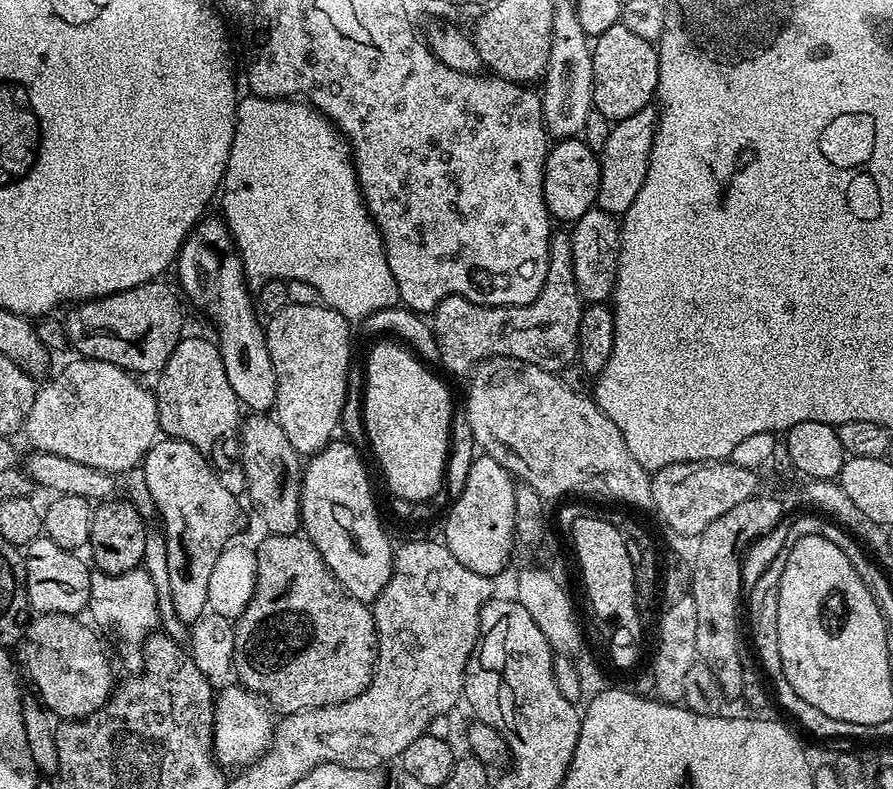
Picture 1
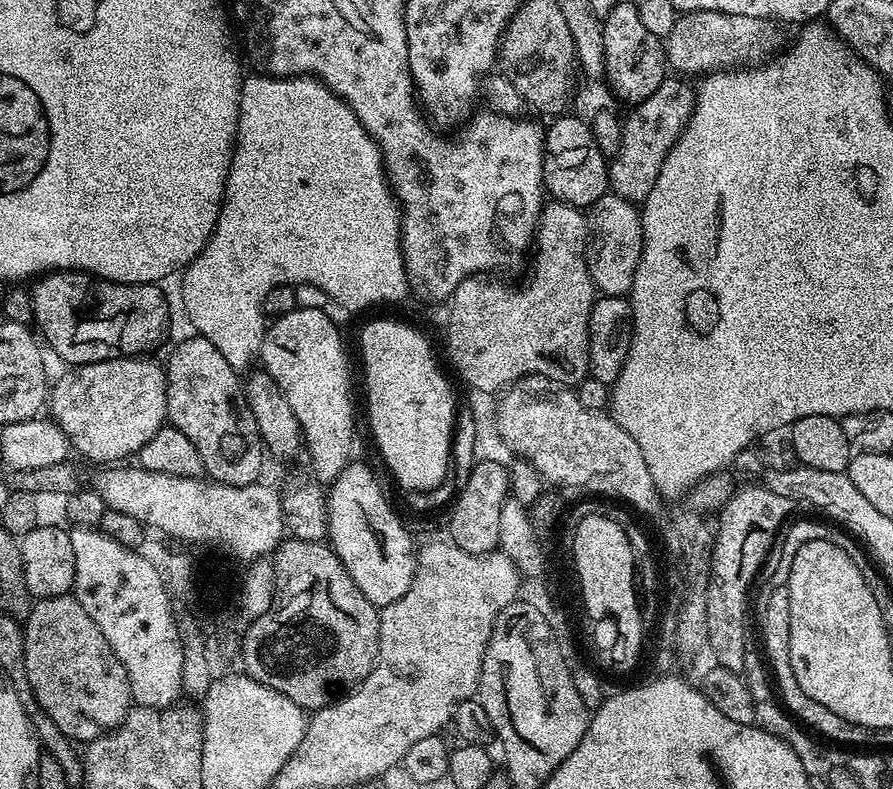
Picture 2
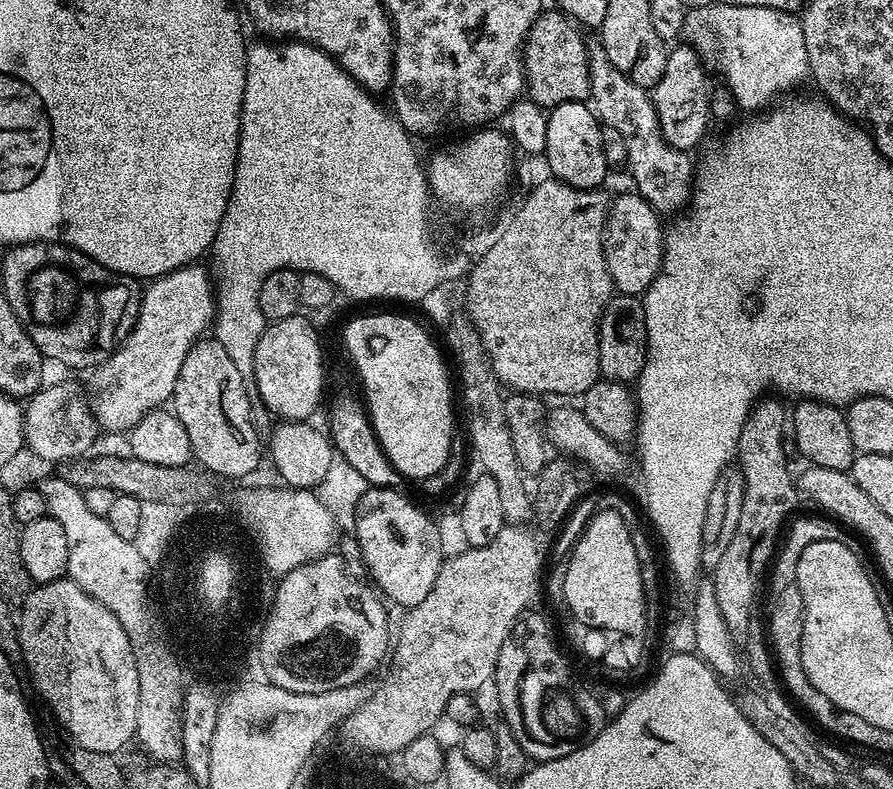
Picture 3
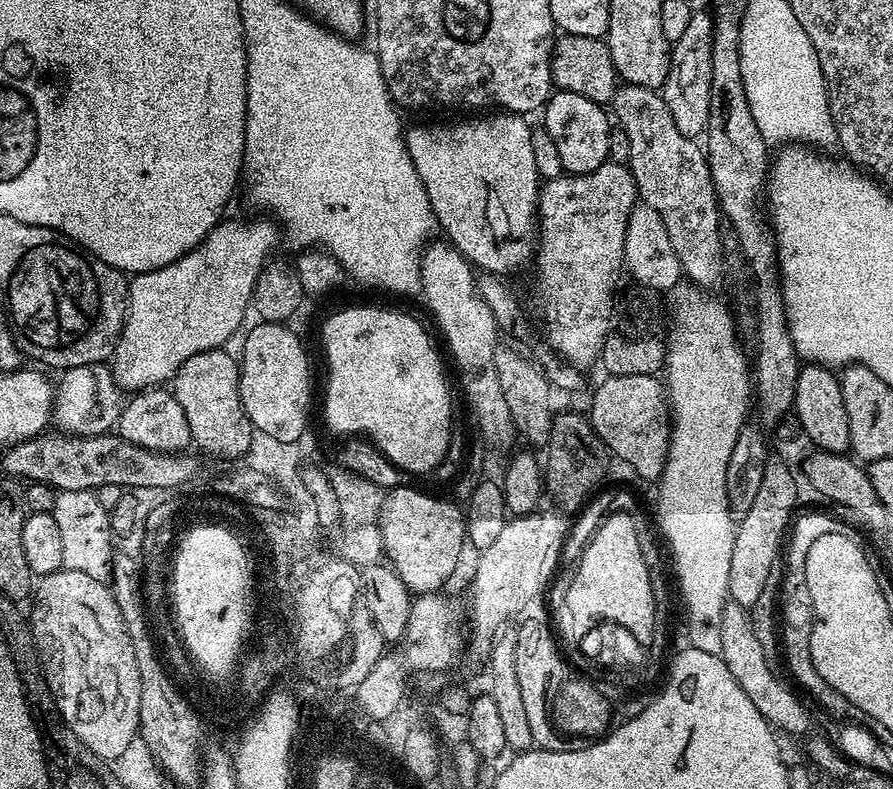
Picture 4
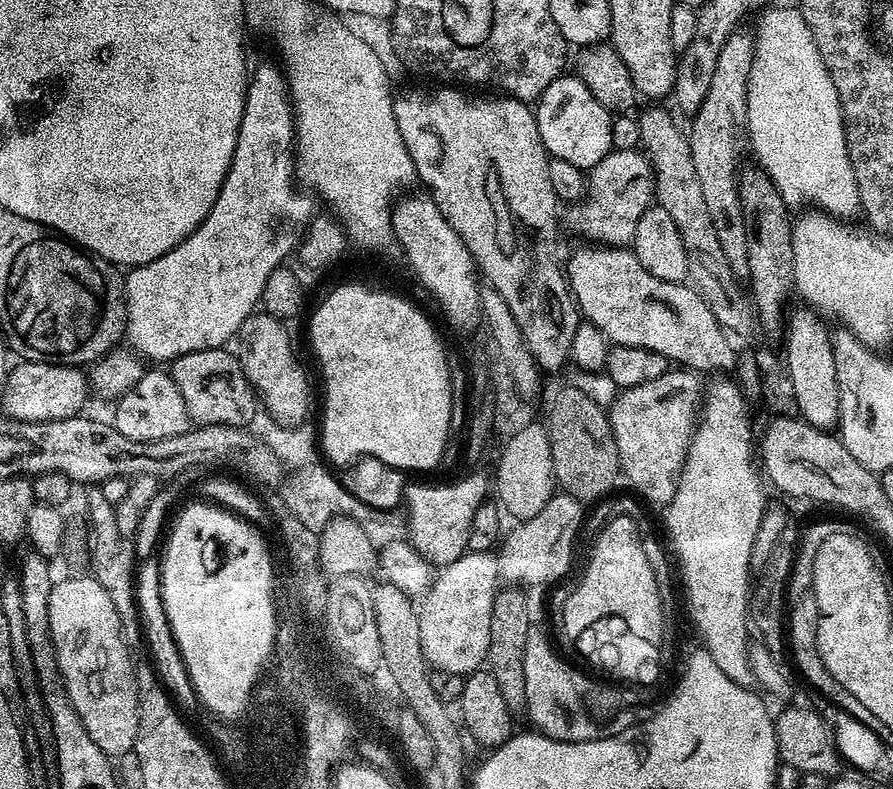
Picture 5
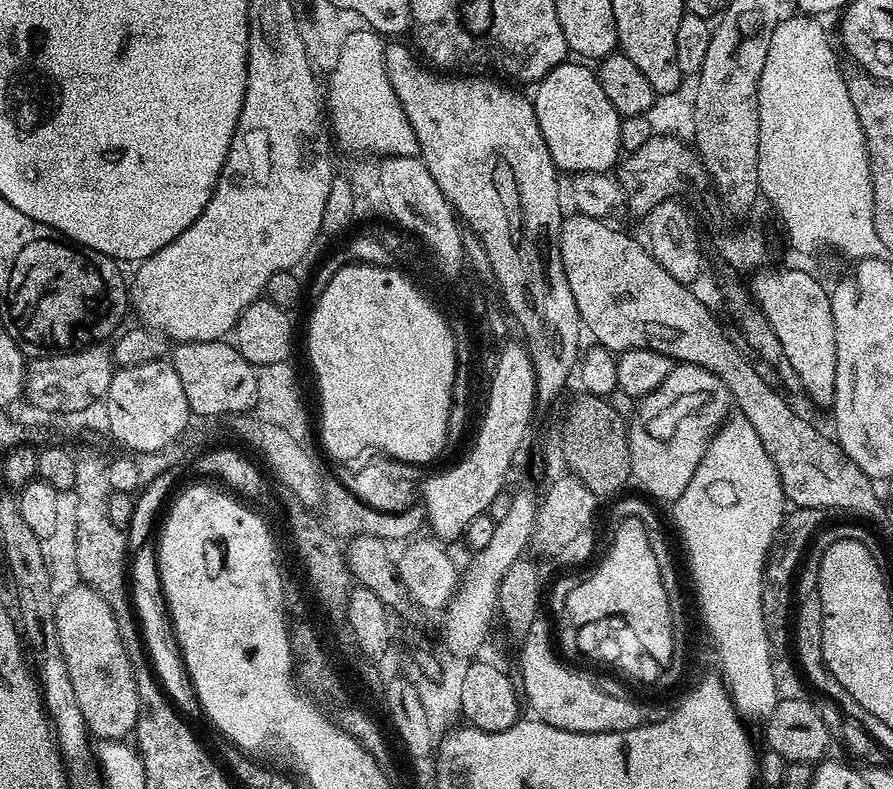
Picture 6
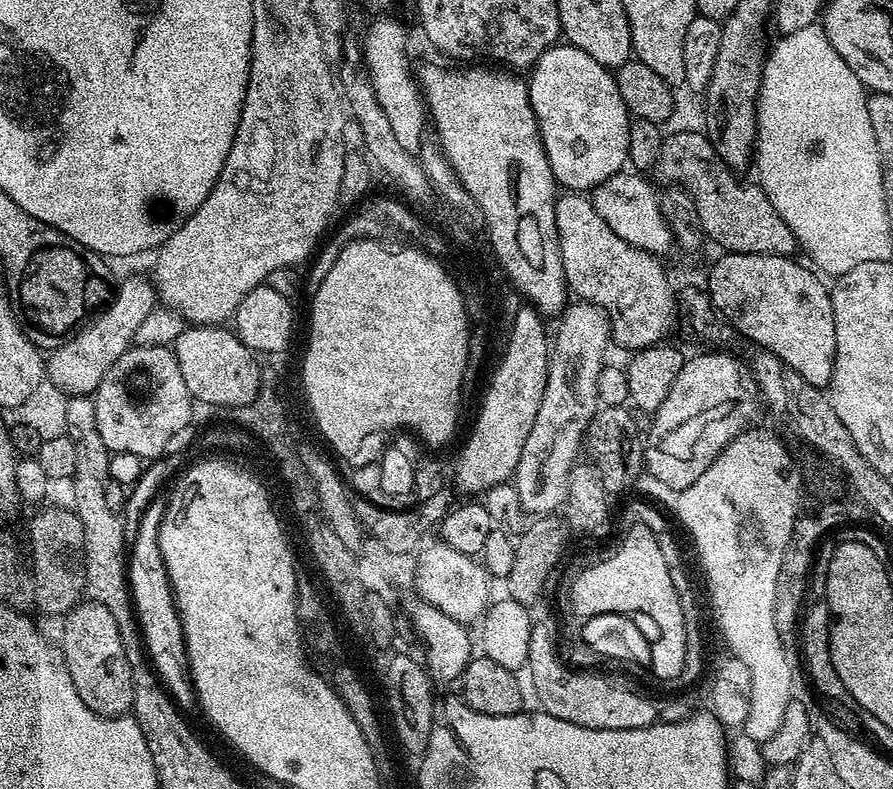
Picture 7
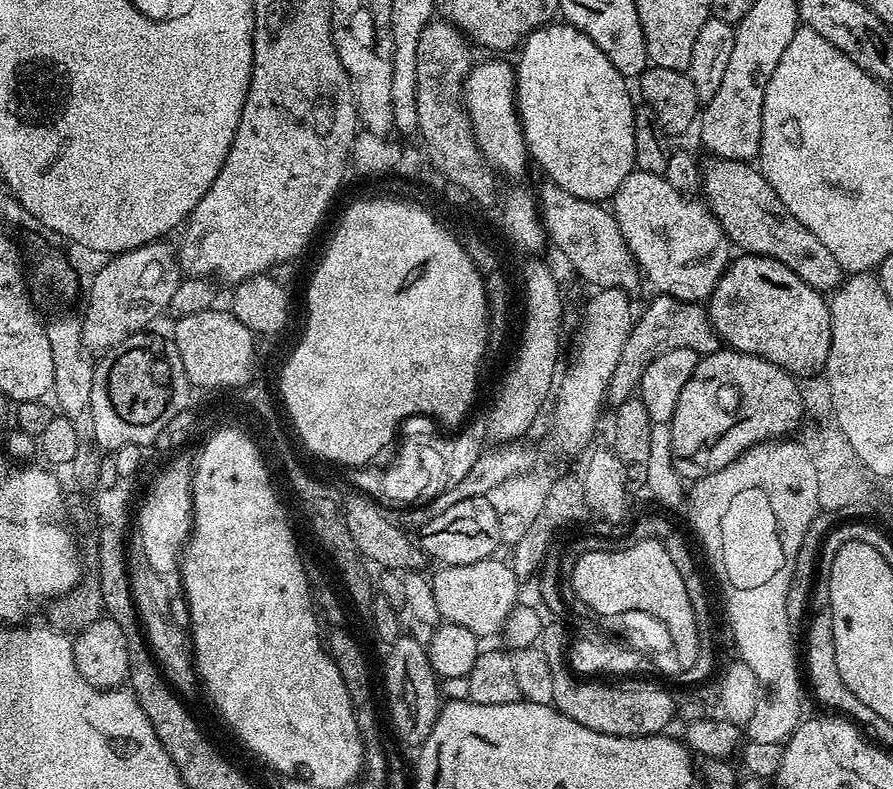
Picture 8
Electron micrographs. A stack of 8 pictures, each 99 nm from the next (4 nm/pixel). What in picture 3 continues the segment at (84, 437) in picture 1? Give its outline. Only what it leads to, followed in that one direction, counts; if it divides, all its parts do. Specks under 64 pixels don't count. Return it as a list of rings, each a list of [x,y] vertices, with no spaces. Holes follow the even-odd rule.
[[[189,266],[179,268],[165,276],[158,276],[143,289],[140,298],[140,313],[136,325],[130,330],[128,337],[120,343],[112,355],[91,369],[86,384],[86,396],[90,401],[92,417],[101,429],[108,432],[127,433],[148,412],[167,405],[174,394],[174,386],[178,382],[178,370],[186,358],[186,354],[196,345],[197,340],[209,331],[216,315],[216,297],[214,280],[207,267]]]

